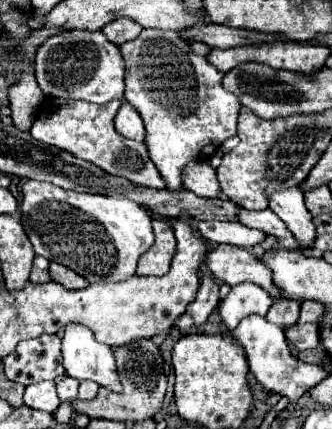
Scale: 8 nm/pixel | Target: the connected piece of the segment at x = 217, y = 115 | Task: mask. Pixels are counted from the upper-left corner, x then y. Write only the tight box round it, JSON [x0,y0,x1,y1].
[120,29,240,189]

